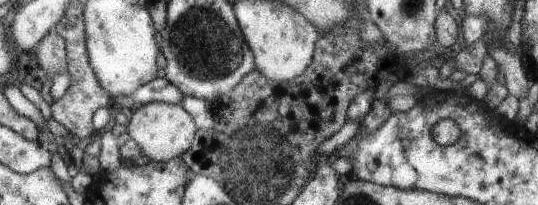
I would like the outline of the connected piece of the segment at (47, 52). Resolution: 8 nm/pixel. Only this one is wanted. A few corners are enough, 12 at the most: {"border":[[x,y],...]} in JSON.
{"border":[[50,30],[37,42],[37,64],[48,76],[66,70],[65,42]]}

